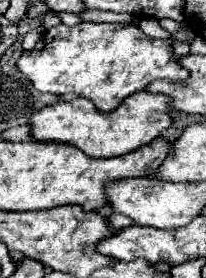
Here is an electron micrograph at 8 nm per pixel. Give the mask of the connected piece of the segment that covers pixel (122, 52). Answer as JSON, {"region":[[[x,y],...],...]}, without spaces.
{"region":[[[79,22],[75,26],[59,24],[49,28],[33,50],[25,50],[17,62],[17,68],[33,82],[39,92],[51,94],[77,94],[93,100],[93,104],[101,112],[115,110],[127,96],[145,90],[155,80],[171,80],[185,82],[189,72],[175,60],[173,42],[171,40],[155,40],[143,34],[135,24],[107,24],[107,22]]]}

